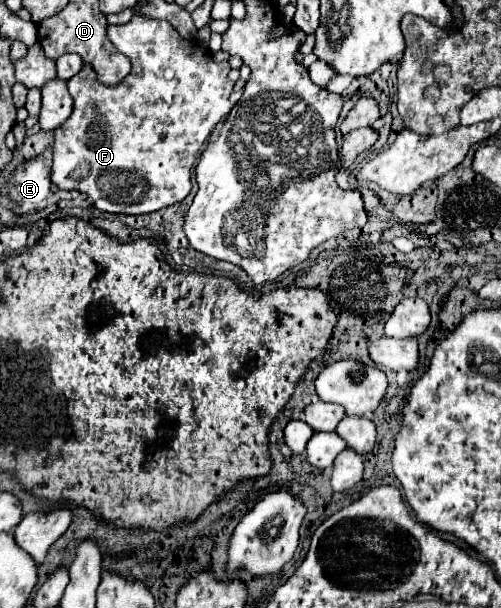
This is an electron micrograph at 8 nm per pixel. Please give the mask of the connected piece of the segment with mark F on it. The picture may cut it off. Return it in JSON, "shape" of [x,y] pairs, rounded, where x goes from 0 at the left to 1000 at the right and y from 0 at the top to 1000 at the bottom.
{"shape":[[[267,26],[255,39],[248,43],[216,43],[216,63],[224,66],[224,72],[251,89],[263,99],[263,118],[232,141],[208,141],[194,132],[192,118],[186,112],[168,105],[162,117],[134,133],[134,145],[148,161],[148,181],[140,188],[140,194],[128,201],[128,207],[116,207],[108,214],[108,270],[104,270],[104,299],[112,299],[116,309],[124,313],[156,313],[164,319],[172,319],[184,332],[188,342],[204,345],[204,349],[220,349],[220,352],[299,352],[311,349],[319,342],[343,339],[363,332],[379,313],[383,313],[383,276],[395,263],[395,253],[403,247],[403,240],[411,237],[415,224],[423,220],[427,207],[443,197],[443,191],[451,191],[463,181],[463,168],[459,168],[459,155],[467,145],[467,135],[455,132],[455,118],[459,118],[459,105],[455,99],[447,102],[431,102],[419,89],[419,82],[403,79],[399,72],[371,69],[367,63],[359,63],[359,56],[347,49],[347,43],[331,33],[307,33],[307,30],[287,30],[287,26]]]}

